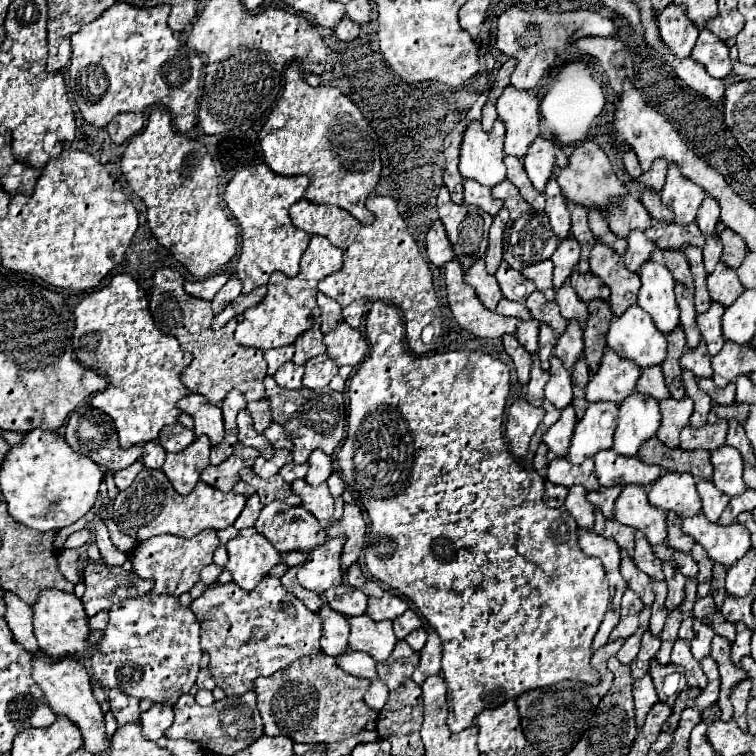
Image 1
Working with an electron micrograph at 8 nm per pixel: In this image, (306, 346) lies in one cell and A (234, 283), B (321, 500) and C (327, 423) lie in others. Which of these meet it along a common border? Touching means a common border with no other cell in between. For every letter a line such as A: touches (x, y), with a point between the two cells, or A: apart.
A: apart
B: apart
C: apart

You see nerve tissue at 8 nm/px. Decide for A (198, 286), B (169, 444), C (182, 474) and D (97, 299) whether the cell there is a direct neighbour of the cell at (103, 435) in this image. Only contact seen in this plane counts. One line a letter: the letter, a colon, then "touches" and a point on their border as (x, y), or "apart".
A: apart
B: apart
C: apart
D: touches (115, 427)

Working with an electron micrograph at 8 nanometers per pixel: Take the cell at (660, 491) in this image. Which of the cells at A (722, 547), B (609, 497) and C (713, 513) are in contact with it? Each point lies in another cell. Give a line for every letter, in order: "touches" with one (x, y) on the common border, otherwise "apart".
A: touches (691, 516)
B: apart
C: touches (698, 496)

